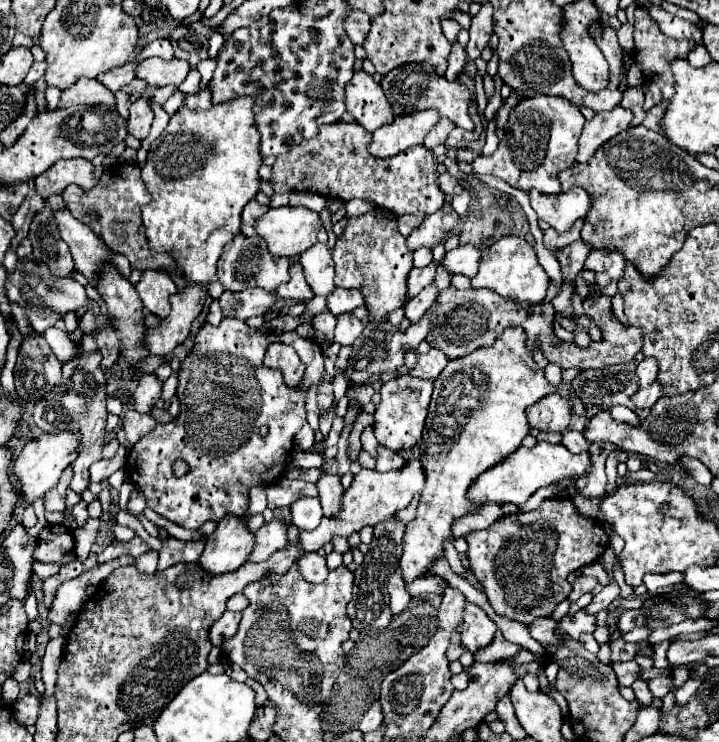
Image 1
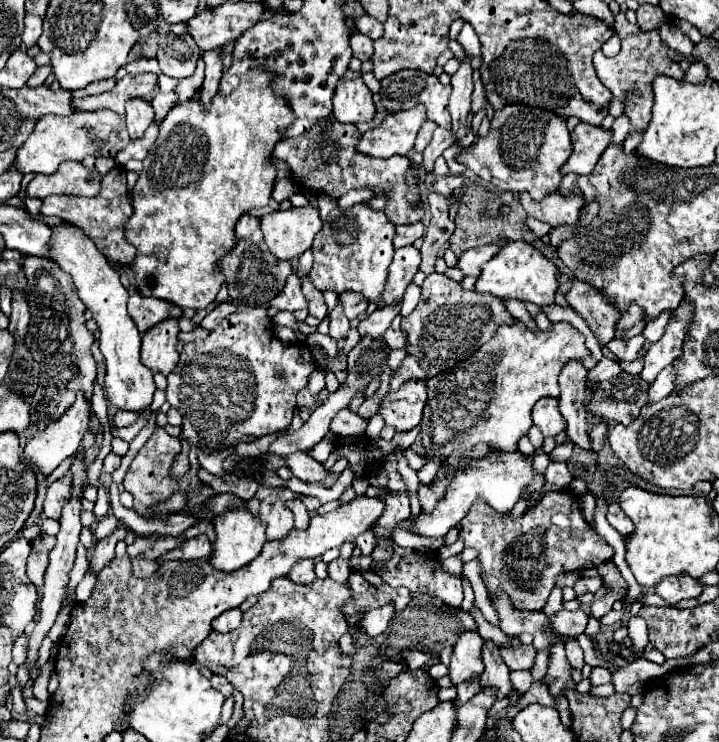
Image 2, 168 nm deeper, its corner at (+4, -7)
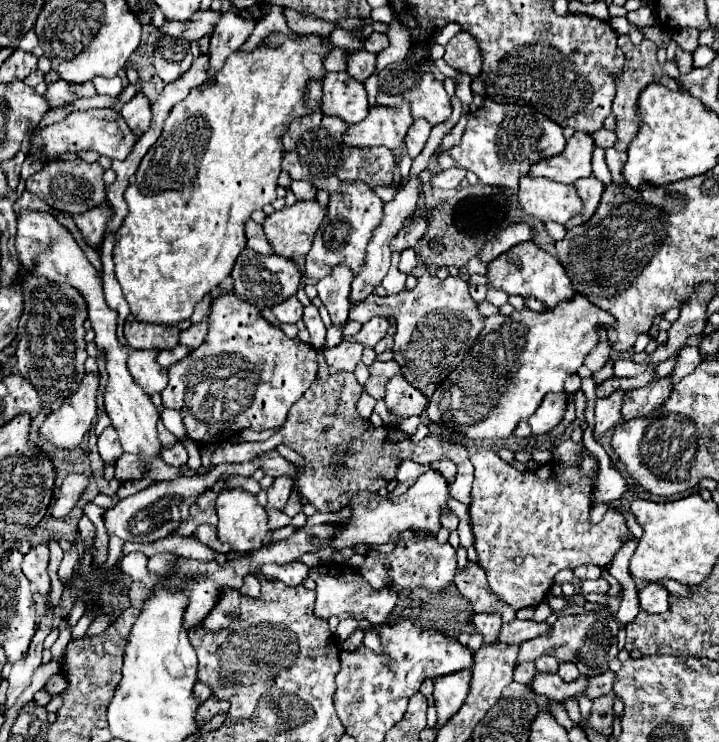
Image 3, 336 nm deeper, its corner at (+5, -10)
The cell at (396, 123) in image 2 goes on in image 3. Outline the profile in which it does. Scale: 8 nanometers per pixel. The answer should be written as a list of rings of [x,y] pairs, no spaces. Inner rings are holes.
[[[408,104],[402,106],[372,106],[366,120],[348,126],[344,132],[346,146],[386,146],[398,152],[404,144],[404,136],[414,118],[408,112]]]

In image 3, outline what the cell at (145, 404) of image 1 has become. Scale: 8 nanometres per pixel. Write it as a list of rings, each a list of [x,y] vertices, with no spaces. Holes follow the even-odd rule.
[[[108,426],[100,436],[98,436],[98,454],[104,460],[104,464],[116,466],[116,460],[122,456],[120,452],[120,442],[116,436],[116,430]]]

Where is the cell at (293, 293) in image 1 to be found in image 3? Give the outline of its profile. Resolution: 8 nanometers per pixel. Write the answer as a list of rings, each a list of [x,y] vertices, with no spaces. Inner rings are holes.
[[[294,296],[292,300],[284,300],[284,304],[278,304],[276,308],[272,308],[274,316],[278,318],[278,322],[286,322],[286,324],[296,324],[298,320],[302,320],[302,304],[300,300]]]

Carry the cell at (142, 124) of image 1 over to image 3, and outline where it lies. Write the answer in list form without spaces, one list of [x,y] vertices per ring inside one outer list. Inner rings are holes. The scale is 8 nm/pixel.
[[[136,92],[136,96],[124,104],[120,114],[136,136],[144,134],[150,128],[150,102],[142,92]]]

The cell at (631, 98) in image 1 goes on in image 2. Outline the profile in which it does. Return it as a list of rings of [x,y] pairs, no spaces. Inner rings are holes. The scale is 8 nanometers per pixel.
[[[625,113],[619,115],[619,117],[613,121],[613,127],[611,127],[611,131],[613,131],[613,143],[623,143],[623,139],[625,139],[627,133],[629,133],[629,127],[631,127],[629,117],[627,117]]]

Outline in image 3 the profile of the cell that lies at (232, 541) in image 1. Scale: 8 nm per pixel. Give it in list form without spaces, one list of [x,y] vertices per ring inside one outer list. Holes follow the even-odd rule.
[[[224,488],[216,498],[216,514],[218,514],[218,538],[232,546],[236,552],[252,552],[262,548],[262,540],[268,534],[268,514],[258,504],[256,496],[246,492],[244,488]]]

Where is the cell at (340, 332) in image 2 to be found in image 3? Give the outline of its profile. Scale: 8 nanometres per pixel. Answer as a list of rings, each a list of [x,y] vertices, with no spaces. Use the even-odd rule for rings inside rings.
[[[336,264],[332,268],[332,274],[322,278],[316,288],[322,304],[326,306],[330,318],[334,324],[344,324],[348,320],[348,288],[354,278],[354,272],[346,264]]]

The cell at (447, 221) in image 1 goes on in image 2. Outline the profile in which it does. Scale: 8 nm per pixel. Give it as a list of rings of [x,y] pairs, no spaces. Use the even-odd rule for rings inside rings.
[[[401,247],[395,251],[395,259],[389,267],[389,293],[385,293],[385,305],[393,303],[397,297],[403,297],[413,275],[419,271],[419,249]]]

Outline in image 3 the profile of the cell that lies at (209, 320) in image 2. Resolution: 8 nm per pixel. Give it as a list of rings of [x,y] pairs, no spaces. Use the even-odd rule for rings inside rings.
[[[200,322],[200,324],[192,324],[188,330],[180,332],[180,344],[188,346],[190,350],[196,350],[204,338],[206,338],[206,330],[208,330],[208,322]]]

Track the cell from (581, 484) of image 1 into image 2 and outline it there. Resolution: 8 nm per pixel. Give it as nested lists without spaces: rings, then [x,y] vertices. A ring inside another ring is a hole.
[[[603,421],[603,423],[597,423],[597,425],[589,431],[589,435],[591,435],[591,453],[593,453],[593,455],[599,455],[599,451],[603,449],[607,432],[608,425],[605,425],[605,421]]]

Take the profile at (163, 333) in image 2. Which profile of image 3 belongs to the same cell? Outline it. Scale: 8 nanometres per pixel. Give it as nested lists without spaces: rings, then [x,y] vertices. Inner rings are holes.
[[[132,350],[128,356],[128,370],[134,382],[144,388],[148,396],[162,392],[168,386],[168,374],[164,368],[156,366],[158,352],[136,352]]]

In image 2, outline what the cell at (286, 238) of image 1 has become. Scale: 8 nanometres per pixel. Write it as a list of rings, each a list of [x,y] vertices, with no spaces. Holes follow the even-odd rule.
[[[291,207],[261,217],[263,239],[279,261],[291,261],[311,249],[315,235],[321,231],[319,209]]]

